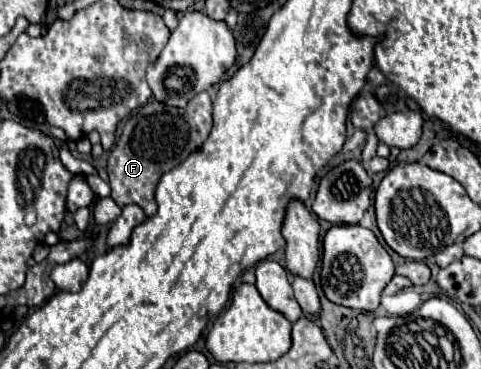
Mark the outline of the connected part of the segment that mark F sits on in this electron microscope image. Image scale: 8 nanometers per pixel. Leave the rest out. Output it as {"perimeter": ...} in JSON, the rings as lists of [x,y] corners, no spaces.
{"perimeter":[[[207,91],[197,93],[187,107],[169,107],[159,101],[149,101],[139,111],[135,111],[129,121],[125,123],[119,143],[111,149],[107,173],[111,185],[111,199],[125,207],[129,203],[137,203],[143,207],[145,215],[155,215],[155,187],[163,173],[171,167],[179,165],[187,155],[191,155],[201,143],[207,139],[213,127],[213,113],[211,113],[211,97]]]}

